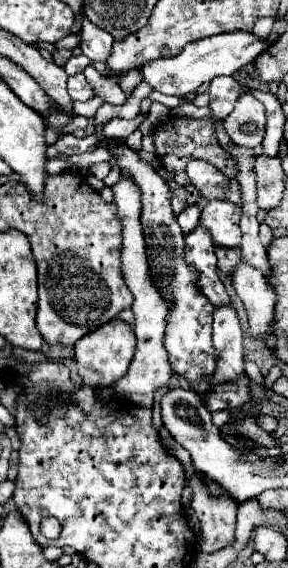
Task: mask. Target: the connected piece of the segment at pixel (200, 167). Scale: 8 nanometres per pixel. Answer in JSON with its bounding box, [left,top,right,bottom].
[187,160,243,206]

